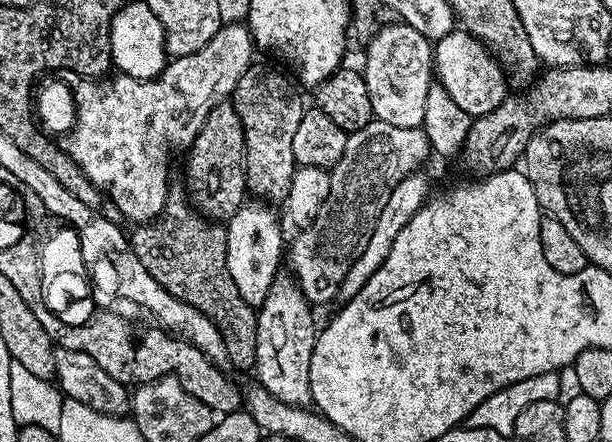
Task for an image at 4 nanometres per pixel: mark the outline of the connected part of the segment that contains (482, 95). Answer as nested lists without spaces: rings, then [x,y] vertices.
[[[454,30],[449,36],[435,41],[433,69],[437,81],[453,102],[465,110],[470,118],[490,113],[507,99],[508,78],[503,65],[484,47],[480,38],[463,30]]]

